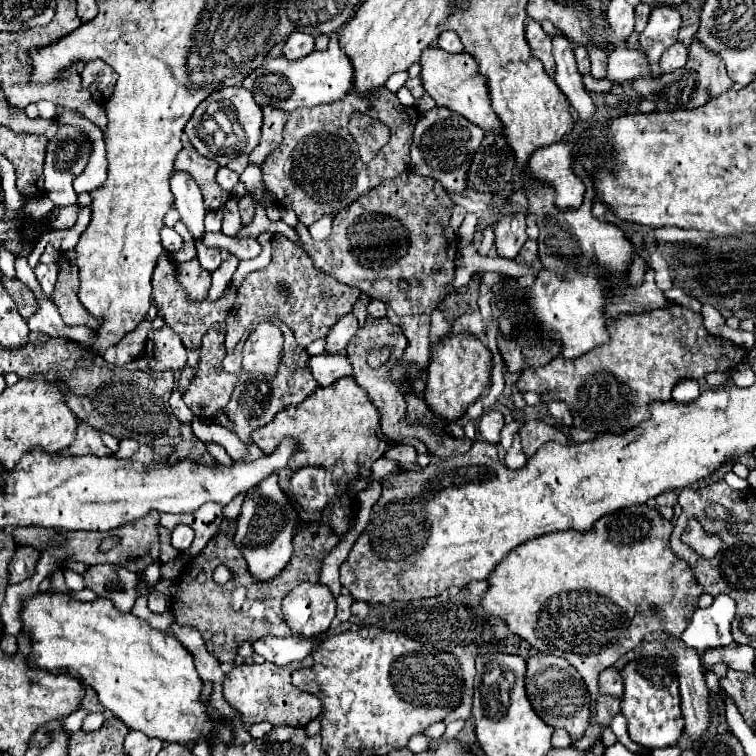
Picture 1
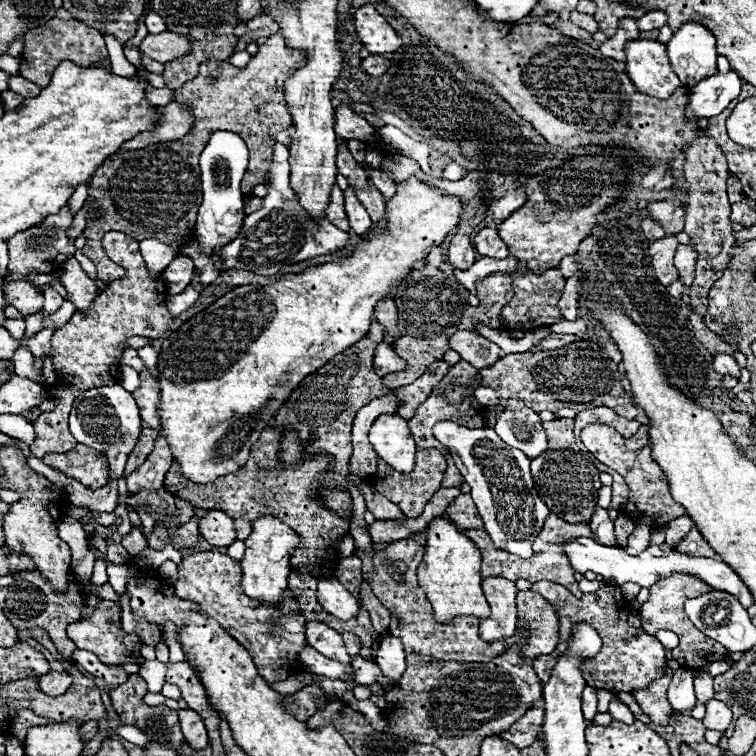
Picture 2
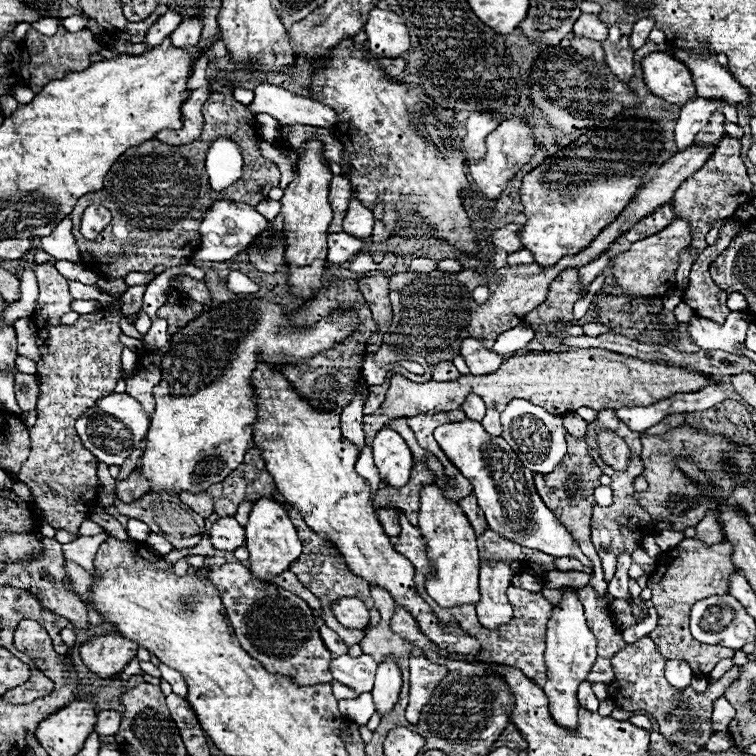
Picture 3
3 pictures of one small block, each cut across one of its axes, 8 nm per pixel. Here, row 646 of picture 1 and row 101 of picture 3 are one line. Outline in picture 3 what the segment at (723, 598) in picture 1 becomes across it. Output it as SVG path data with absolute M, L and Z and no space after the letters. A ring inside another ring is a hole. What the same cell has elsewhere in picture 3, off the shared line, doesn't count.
M694 98L692 102L686 102L680 112L680 120L676 124L676 146L678 150L686 150L694 144L694 136L700 132L702 126L710 120L714 110L722 110L728 122L738 124L738 112L734 106L718 100L706 100L706 98Z

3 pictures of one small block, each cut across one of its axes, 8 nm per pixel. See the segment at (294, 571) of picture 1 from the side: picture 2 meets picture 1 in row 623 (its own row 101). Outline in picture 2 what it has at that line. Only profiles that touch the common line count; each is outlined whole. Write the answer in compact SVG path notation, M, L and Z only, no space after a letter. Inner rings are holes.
M274 34L260 44L258 54L250 58L246 68L236 68L218 60L204 60L198 76L174 92L176 102L182 102L192 110L194 126L190 132L174 142L160 142L134 152L116 152L96 168L88 194L94 198L94 214L98 216L88 220L84 230L86 246L82 248L82 254L96 264L98 280L110 284L126 276L126 270L110 262L102 250L100 238L106 232L122 230L136 240L156 238L164 244L172 244L182 234L194 230L196 212L202 202L198 156L214 130L234 130L234 134L240 134L248 144L250 164L242 178L242 192L250 196L256 184L264 184L268 166L262 162L272 156L270 132L292 126L284 100L284 80L302 64L302 54L288 50L280 34Z

